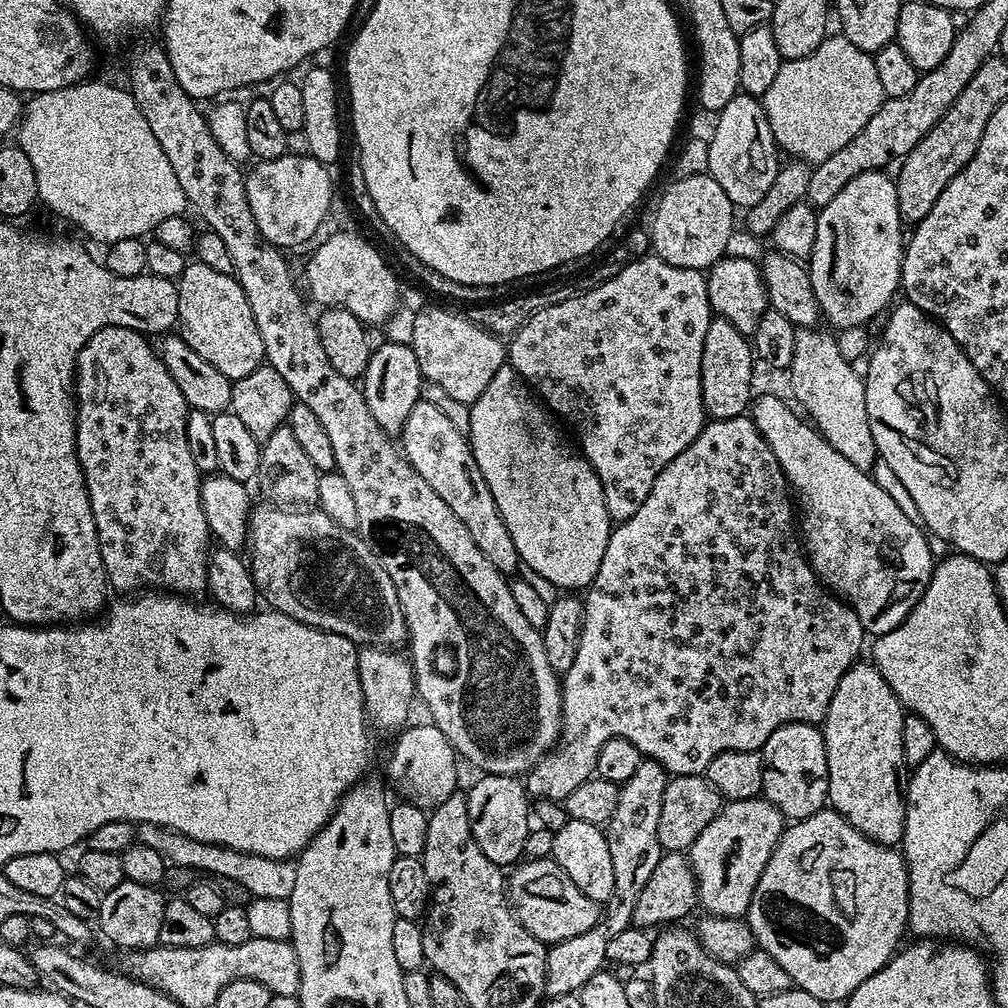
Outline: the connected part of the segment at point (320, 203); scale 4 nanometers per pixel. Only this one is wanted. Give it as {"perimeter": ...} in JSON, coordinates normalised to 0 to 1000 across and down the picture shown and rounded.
{"perimeter":[[[283,153],[271,159],[259,159],[251,164],[250,172],[246,171],[242,176],[244,198],[262,237],[279,248],[287,248],[286,246],[294,246],[297,242],[304,241],[325,214],[325,205],[329,202],[329,175],[325,172],[328,170],[307,154]]]}

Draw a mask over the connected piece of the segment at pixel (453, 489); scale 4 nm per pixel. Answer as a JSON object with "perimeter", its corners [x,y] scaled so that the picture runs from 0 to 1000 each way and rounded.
{"perimeter":[[[417,396],[407,407],[407,415],[403,415],[401,425],[395,430],[396,439],[399,441],[401,453],[427,478],[431,490],[450,506],[454,518],[466,526],[466,534],[486,554],[486,558],[501,569],[513,566],[516,551],[512,549],[510,534],[506,534],[506,526],[498,518],[498,510],[494,510],[494,502],[490,498],[490,490],[486,490],[486,482],[482,482],[482,474],[478,474],[478,466],[474,466],[474,458],[468,453],[468,442],[464,434],[435,403]]]}

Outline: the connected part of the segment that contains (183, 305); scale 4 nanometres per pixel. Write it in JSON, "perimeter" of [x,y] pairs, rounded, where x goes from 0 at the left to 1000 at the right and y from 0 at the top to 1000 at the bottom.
{"perimeter":[[[197,260],[184,261],[183,271],[177,279],[177,318],[178,332],[192,347],[192,351],[200,351],[208,363],[220,367],[224,375],[231,379],[244,375],[252,366],[263,360],[262,344],[260,343],[260,331],[256,331],[256,323],[252,312],[248,308],[248,300],[240,288],[240,284],[234,279],[233,273],[211,268]]]}

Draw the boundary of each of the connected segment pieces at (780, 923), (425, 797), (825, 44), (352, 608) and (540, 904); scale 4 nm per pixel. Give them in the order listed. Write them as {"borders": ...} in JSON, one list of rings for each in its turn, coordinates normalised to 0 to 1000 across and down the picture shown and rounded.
{"borders":[[[[818,800],[813,806],[804,808],[804,812],[783,816],[774,828],[774,834],[768,839],[764,851],[760,855],[760,861],[756,863],[756,871],[752,871],[752,879],[748,879],[748,887],[744,891],[744,899],[740,906],[740,912],[744,923],[748,927],[753,943],[764,946],[780,966],[784,966],[787,977],[794,980],[800,986],[808,986],[808,990],[824,994],[824,992],[840,993],[859,970],[863,970],[871,962],[875,962],[878,956],[889,947],[894,939],[893,932],[901,921],[901,859],[897,855],[896,848],[888,840],[868,837],[863,831],[859,831],[835,808],[831,808],[824,801]]],[[[422,716],[414,722],[405,720],[396,727],[393,739],[385,750],[385,770],[389,778],[398,786],[400,793],[416,802],[428,804],[435,801],[442,792],[454,784],[452,778],[452,757],[454,751],[448,737],[435,724],[432,718]]],[[[822,34],[800,58],[775,63],[756,102],[771,148],[809,165],[823,157],[827,149],[835,149],[867,117],[878,98],[866,53],[851,50],[835,34]]],[[[266,500],[253,501],[248,508],[248,563],[261,598],[282,607],[287,615],[342,631],[354,641],[400,640],[405,622],[391,577],[359,533],[348,524],[335,522],[316,503],[287,506]]],[[[523,853],[513,856],[507,862],[508,869],[506,865],[502,873],[504,895],[512,906],[512,912],[523,925],[530,927],[530,931],[534,931],[541,938],[551,938],[559,933],[586,925],[595,916],[596,898],[581,891],[581,887],[577,887],[577,883],[565,875],[551,853]]]]}

